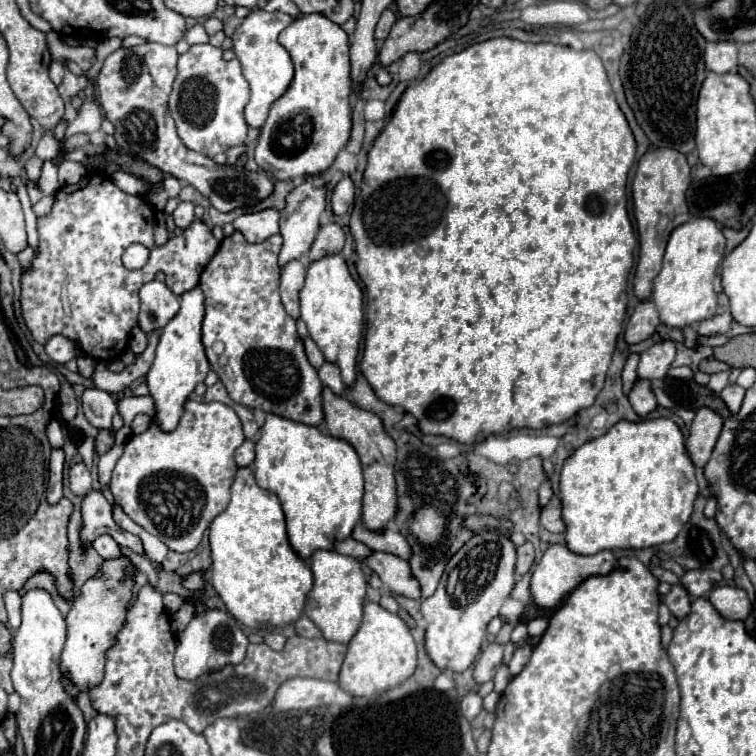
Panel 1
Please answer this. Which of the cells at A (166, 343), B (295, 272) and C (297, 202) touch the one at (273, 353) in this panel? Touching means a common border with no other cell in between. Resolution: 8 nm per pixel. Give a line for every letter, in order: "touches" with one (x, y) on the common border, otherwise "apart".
A: touches (202, 324)
B: touches (280, 298)
C: touches (279, 251)

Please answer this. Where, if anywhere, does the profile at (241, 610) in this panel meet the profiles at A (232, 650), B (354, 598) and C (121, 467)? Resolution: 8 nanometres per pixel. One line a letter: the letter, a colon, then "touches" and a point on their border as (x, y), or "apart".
A: touches (235, 618)
B: touches (311, 587)
C: touches (228, 500)

